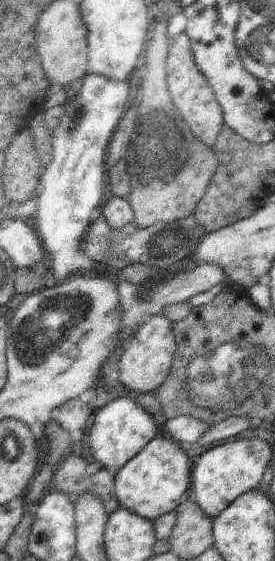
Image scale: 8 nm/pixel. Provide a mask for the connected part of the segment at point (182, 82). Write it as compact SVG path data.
M185 31L171 39L169 54L167 55L167 88L171 103L176 106L192 134L196 136L198 141L212 149L225 126L223 111L210 84L208 84L208 80L196 67L191 52L190 38Z

